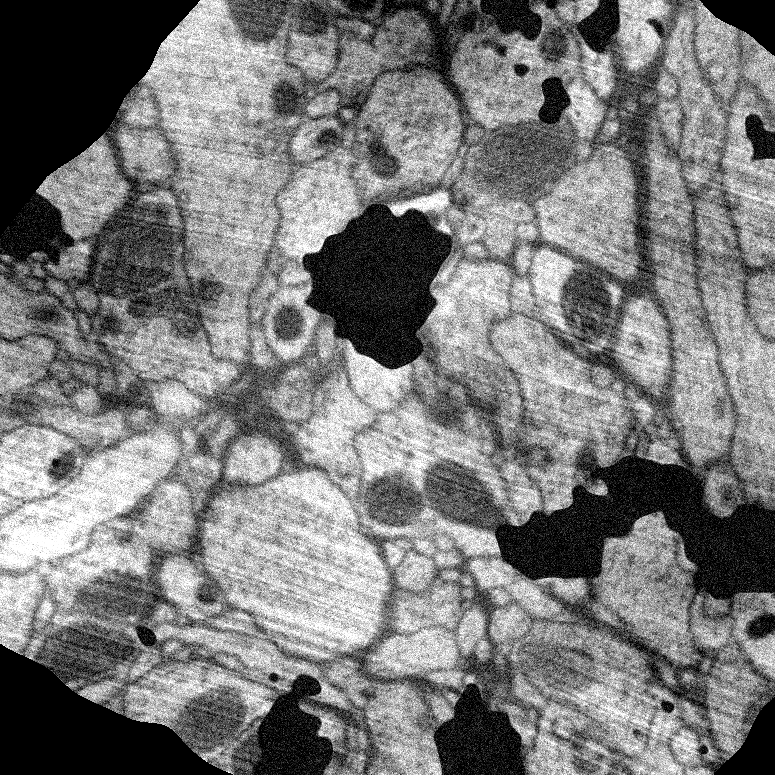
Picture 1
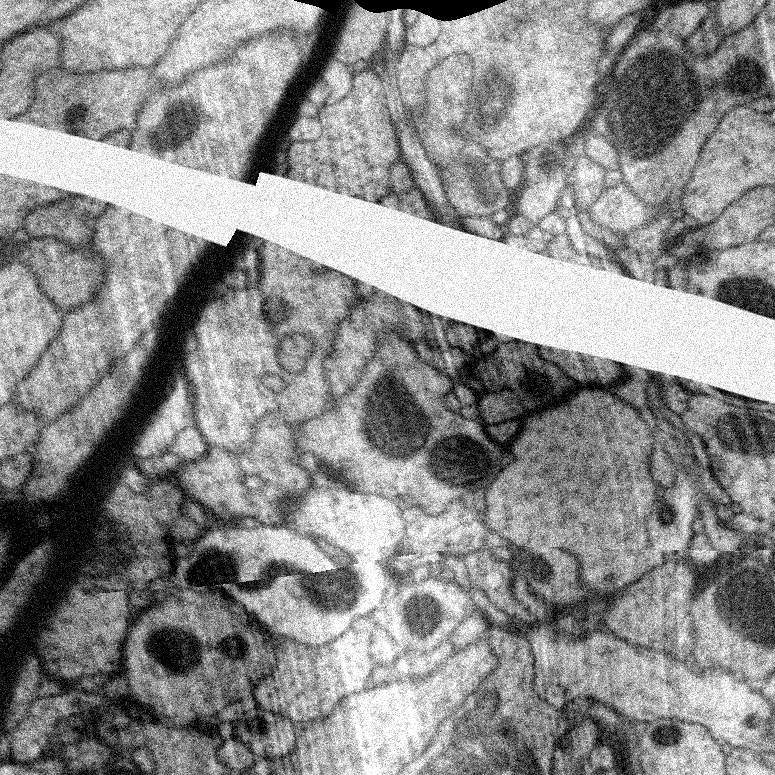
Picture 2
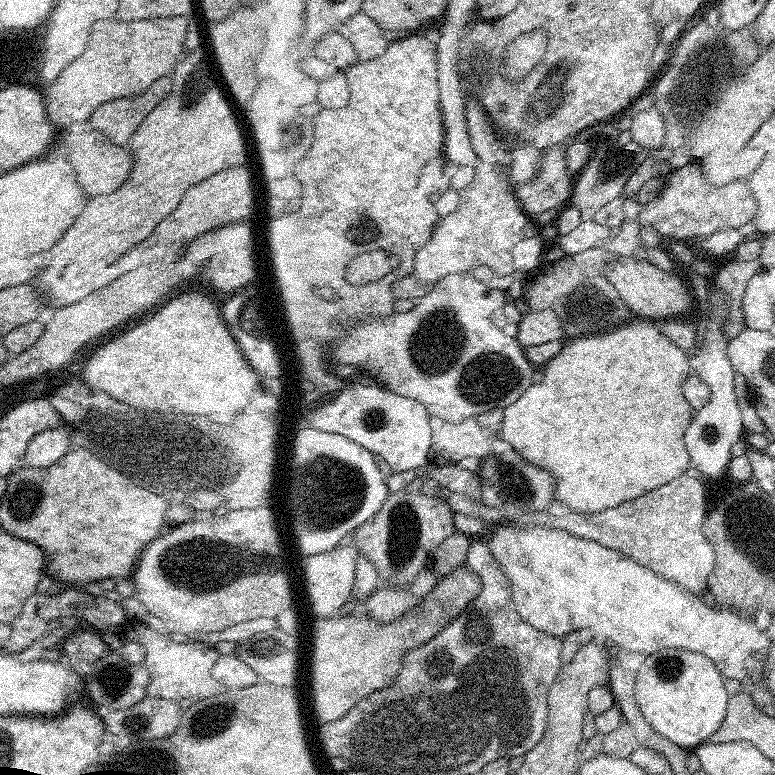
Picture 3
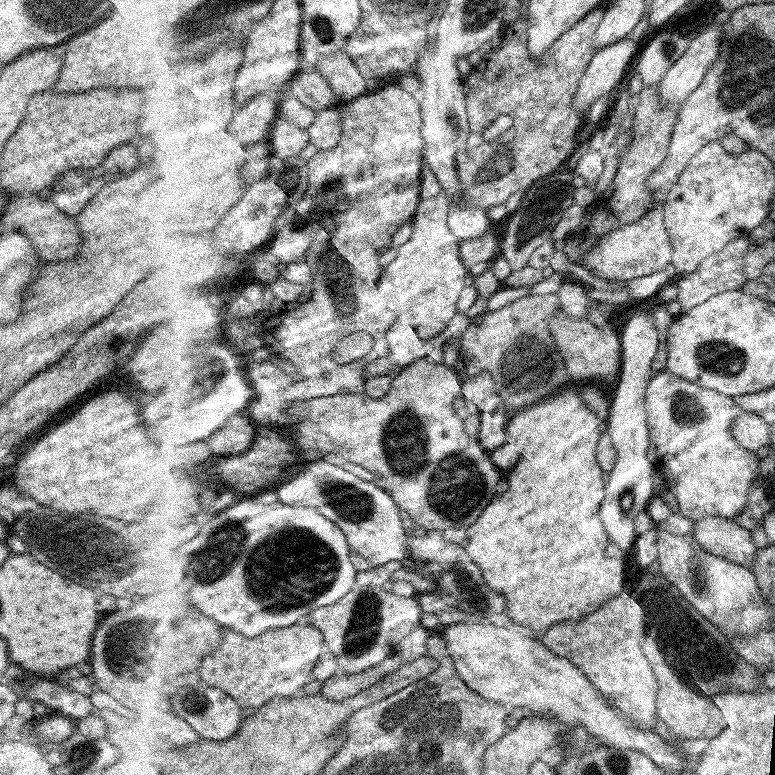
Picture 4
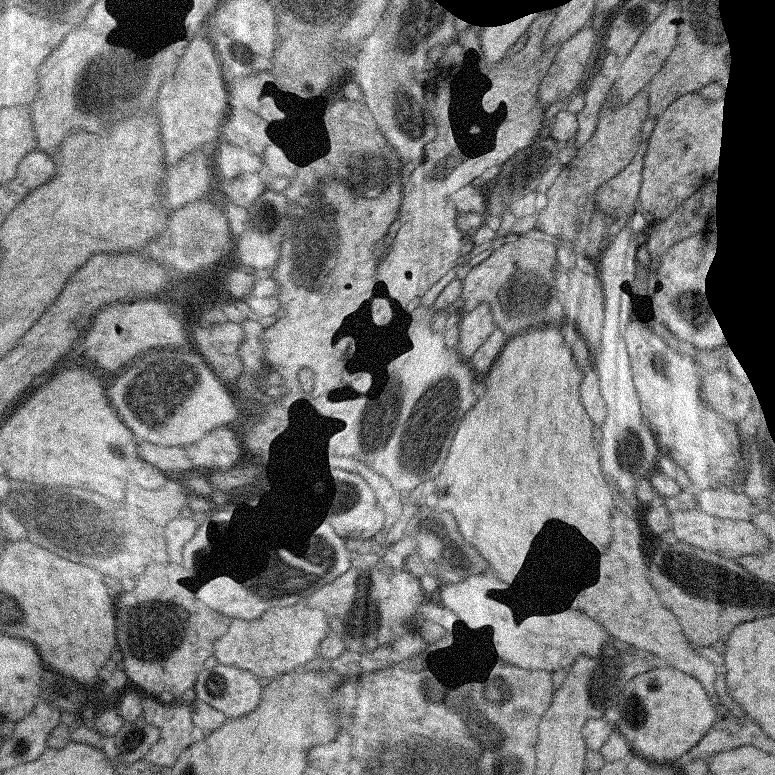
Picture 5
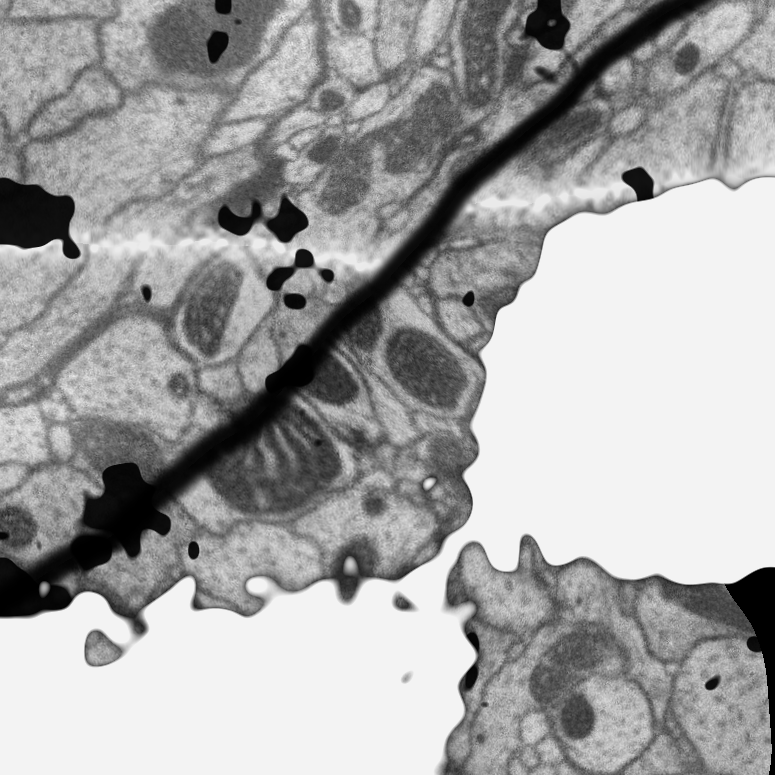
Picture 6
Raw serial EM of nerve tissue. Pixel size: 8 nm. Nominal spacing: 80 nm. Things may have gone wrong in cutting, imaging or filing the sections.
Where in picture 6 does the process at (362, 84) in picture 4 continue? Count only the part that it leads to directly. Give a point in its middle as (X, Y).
(354, 57)

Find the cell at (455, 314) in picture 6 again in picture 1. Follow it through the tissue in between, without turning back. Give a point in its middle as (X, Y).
(417, 570)

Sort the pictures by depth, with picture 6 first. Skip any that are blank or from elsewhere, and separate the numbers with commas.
6, 5, 4, 3, 2, 1

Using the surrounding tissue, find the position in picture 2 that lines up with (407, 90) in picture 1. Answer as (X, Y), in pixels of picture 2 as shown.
(162, 690)

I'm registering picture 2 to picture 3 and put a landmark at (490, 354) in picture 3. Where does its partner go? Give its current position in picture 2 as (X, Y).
(450, 439)

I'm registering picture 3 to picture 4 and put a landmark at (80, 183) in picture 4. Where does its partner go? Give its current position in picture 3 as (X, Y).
(120, 116)

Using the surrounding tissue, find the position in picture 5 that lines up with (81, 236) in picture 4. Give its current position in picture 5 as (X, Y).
(17, 240)

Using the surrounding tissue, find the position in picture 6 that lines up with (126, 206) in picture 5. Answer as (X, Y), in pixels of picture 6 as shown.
(185, 145)

